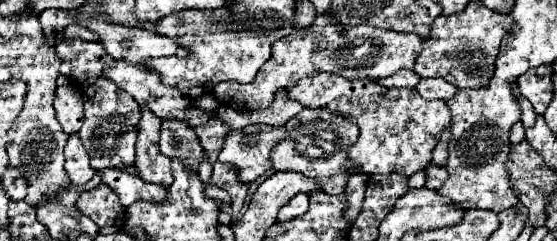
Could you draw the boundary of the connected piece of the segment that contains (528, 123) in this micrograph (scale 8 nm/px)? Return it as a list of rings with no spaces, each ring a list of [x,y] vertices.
[[[512,87],[512,91],[514,91],[514,95],[516,95],[516,101],[520,103],[520,111],[522,111],[520,121],[522,121],[522,123],[524,123],[524,127],[528,129],[528,127],[532,127],[532,125],[536,123],[536,113],[534,113],[532,105],[528,103],[528,99],[524,99],[524,97],[522,97],[522,93],[518,91],[518,87]]]

